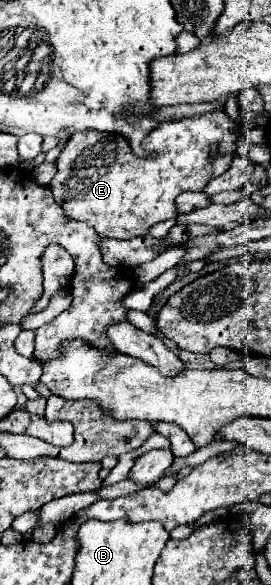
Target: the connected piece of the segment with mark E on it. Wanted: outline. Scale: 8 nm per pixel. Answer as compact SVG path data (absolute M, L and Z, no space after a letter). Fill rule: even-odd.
M222 110L170 120L152 132L152 140L148 138L148 146L158 146L158 154L142 160L132 154L128 140L120 134L78 132L56 158L58 172L50 188L68 218L94 226L102 238L130 240L144 236L158 222L176 218L174 200L178 194L202 190L208 180L220 176L236 154L238 136L240 124L232 122ZM210 144L218 144L220 158L210 158Z

